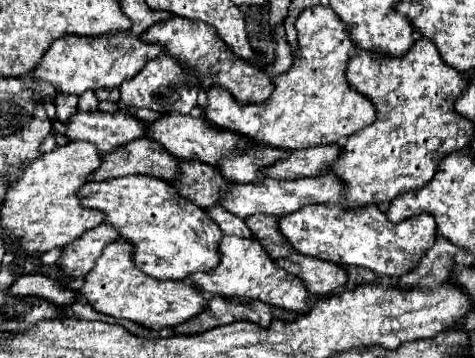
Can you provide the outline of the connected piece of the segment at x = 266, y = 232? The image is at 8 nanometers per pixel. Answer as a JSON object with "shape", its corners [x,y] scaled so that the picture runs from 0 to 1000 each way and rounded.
{"shape":[[[533,598],[520,609],[520,631],[528,637],[533,659],[554,676],[558,698],[579,715],[579,721],[604,721],[608,709],[621,704],[613,682],[604,682],[600,659],[587,642],[587,609],[579,603],[558,603],[558,598]]]}

